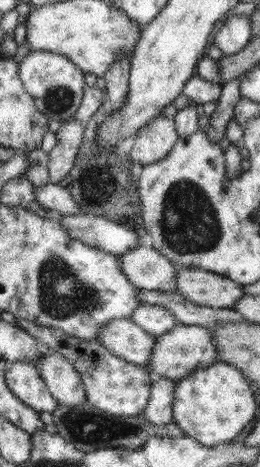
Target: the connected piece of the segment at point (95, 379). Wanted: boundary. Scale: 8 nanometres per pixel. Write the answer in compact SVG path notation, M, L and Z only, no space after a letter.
M18 319L19 327L27 330L29 334L37 338L45 348L57 351L64 359L67 359L83 380L87 403L97 409L103 410L114 416L134 416L141 414L151 393L151 375L143 366L137 366L121 357L113 354L111 350L103 346L99 340L77 339L67 335L61 328L45 327L37 325L27 319Z

